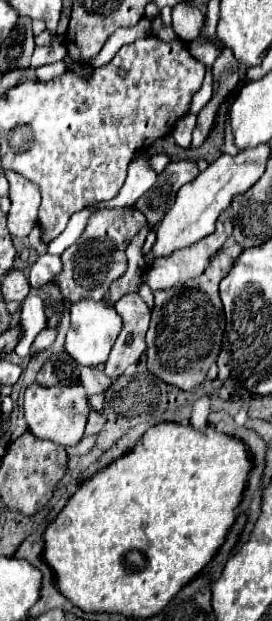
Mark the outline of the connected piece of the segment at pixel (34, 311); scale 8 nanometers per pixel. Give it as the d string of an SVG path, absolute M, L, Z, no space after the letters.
M27 298L23 302L23 310L21 310L21 318L17 322L17 326L21 328L21 338L17 342L17 356L25 358L29 354L29 346L33 344L35 336L45 330L45 300L41 298Z

